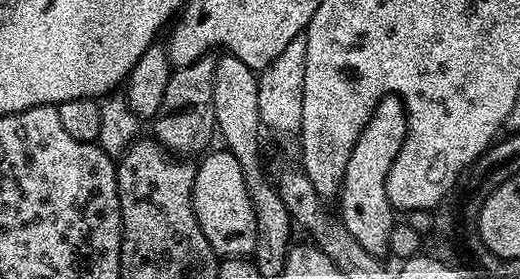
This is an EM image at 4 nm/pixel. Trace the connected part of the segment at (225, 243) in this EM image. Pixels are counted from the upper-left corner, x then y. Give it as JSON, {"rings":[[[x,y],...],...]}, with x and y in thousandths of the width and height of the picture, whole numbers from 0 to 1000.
{"rings":[[[437,534],[406,541],[383,573],[387,584],[377,599],[369,667],[369,746],[377,789],[417,918],[483,918],[490,892],[490,749],[467,645],[465,602]]]}

